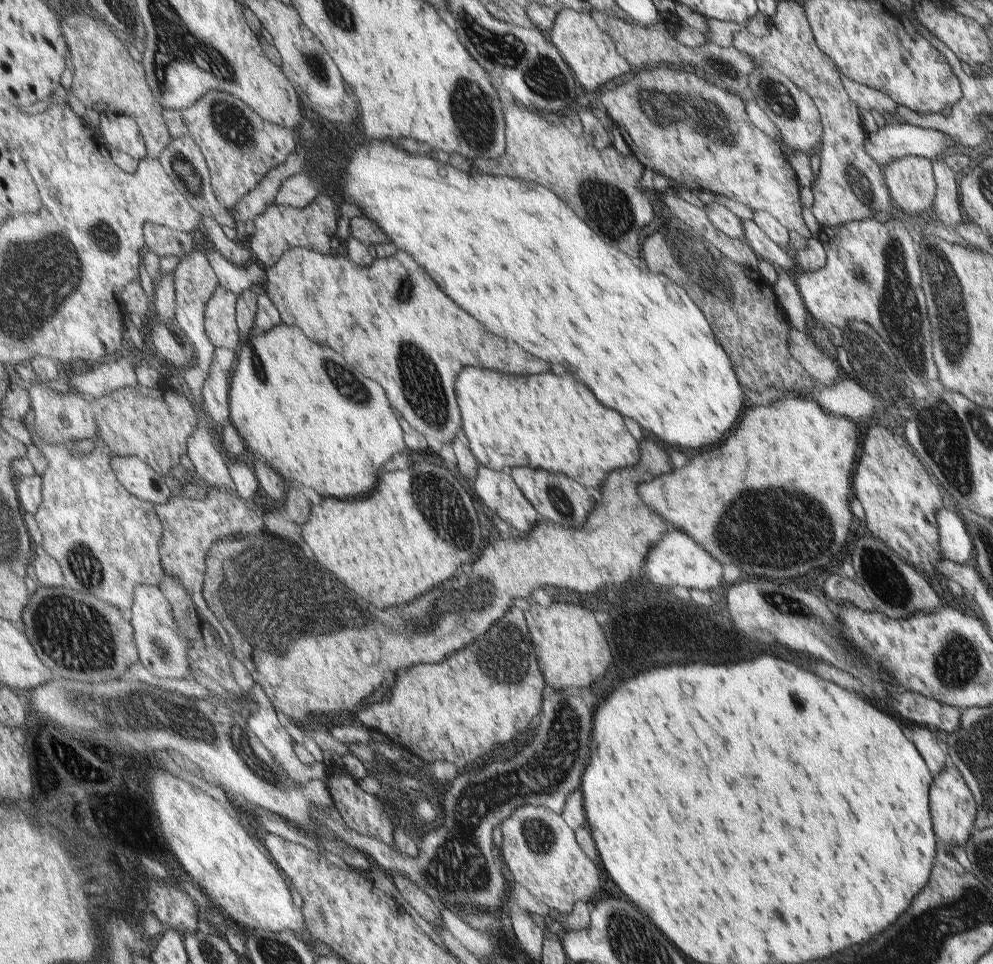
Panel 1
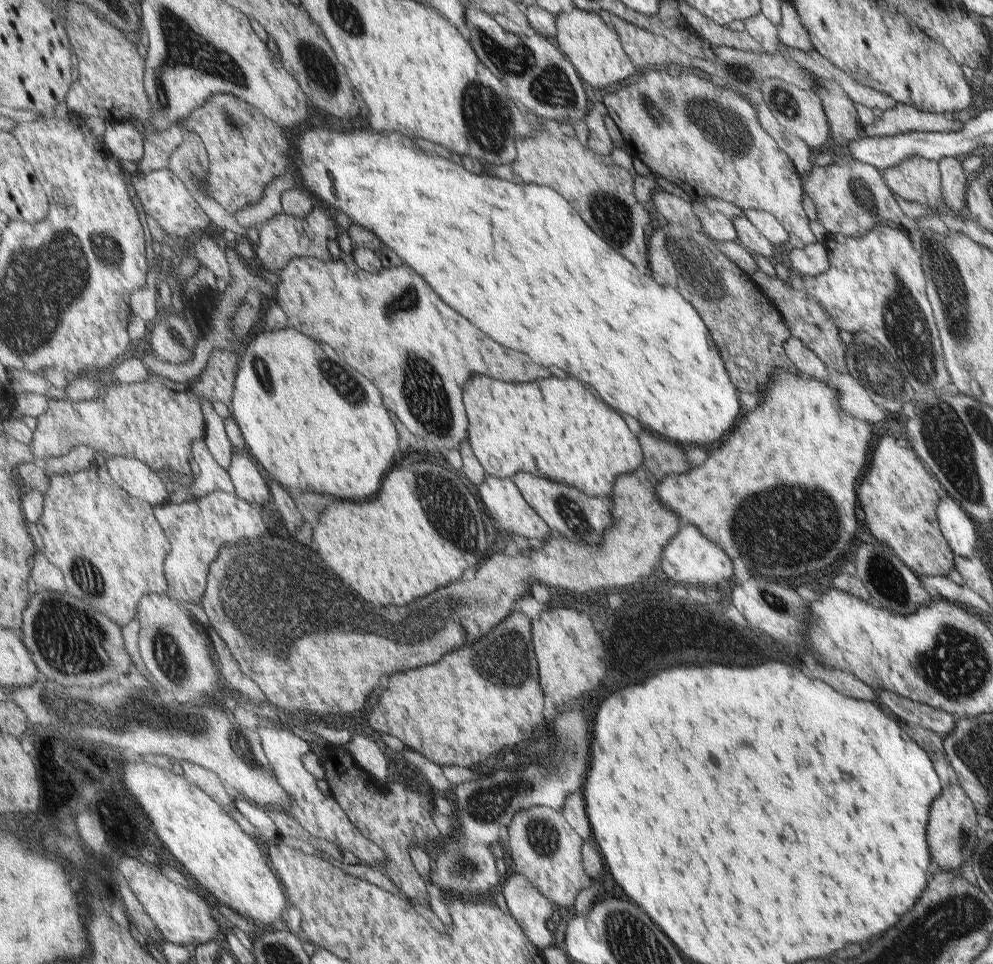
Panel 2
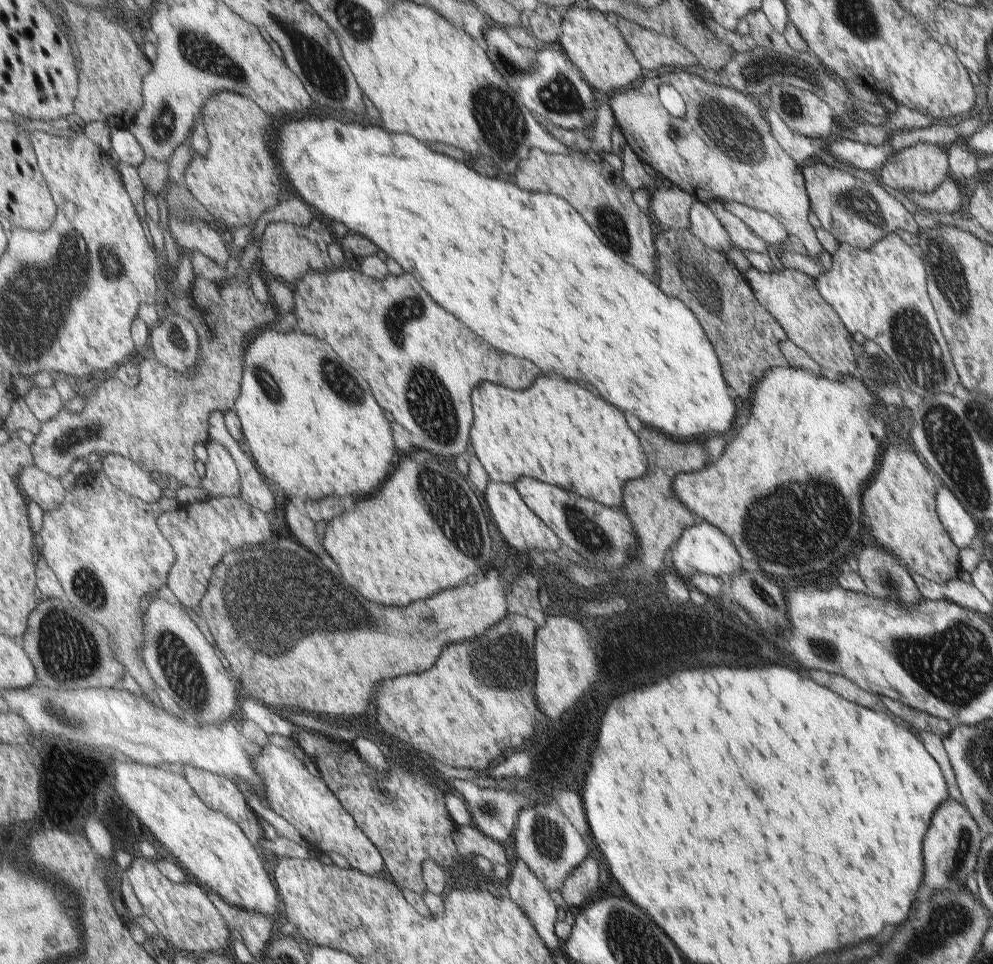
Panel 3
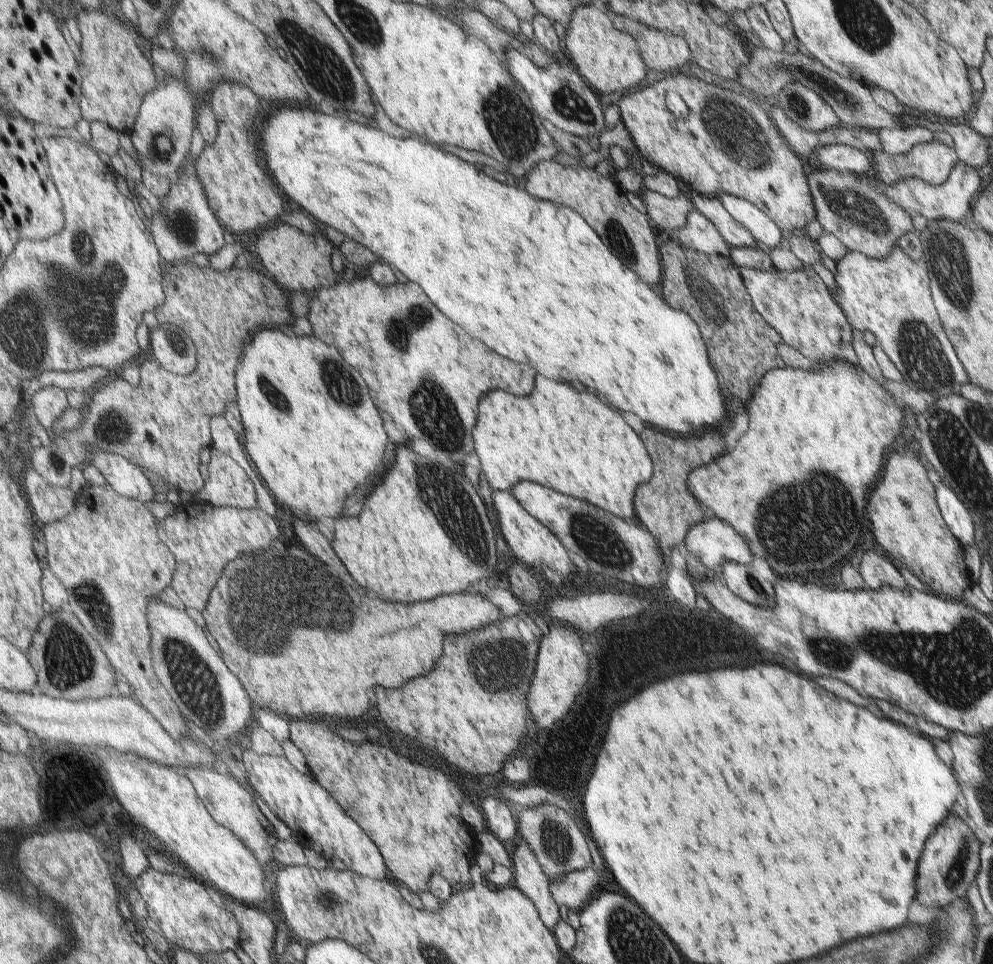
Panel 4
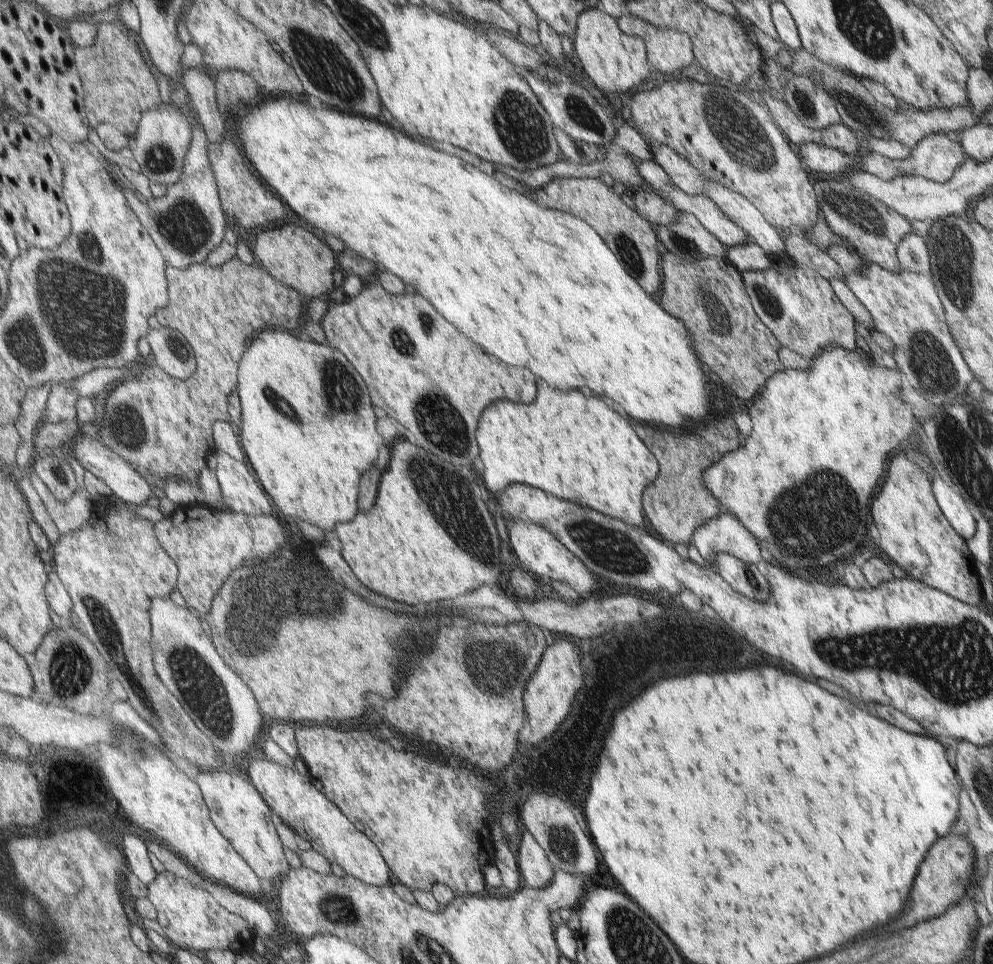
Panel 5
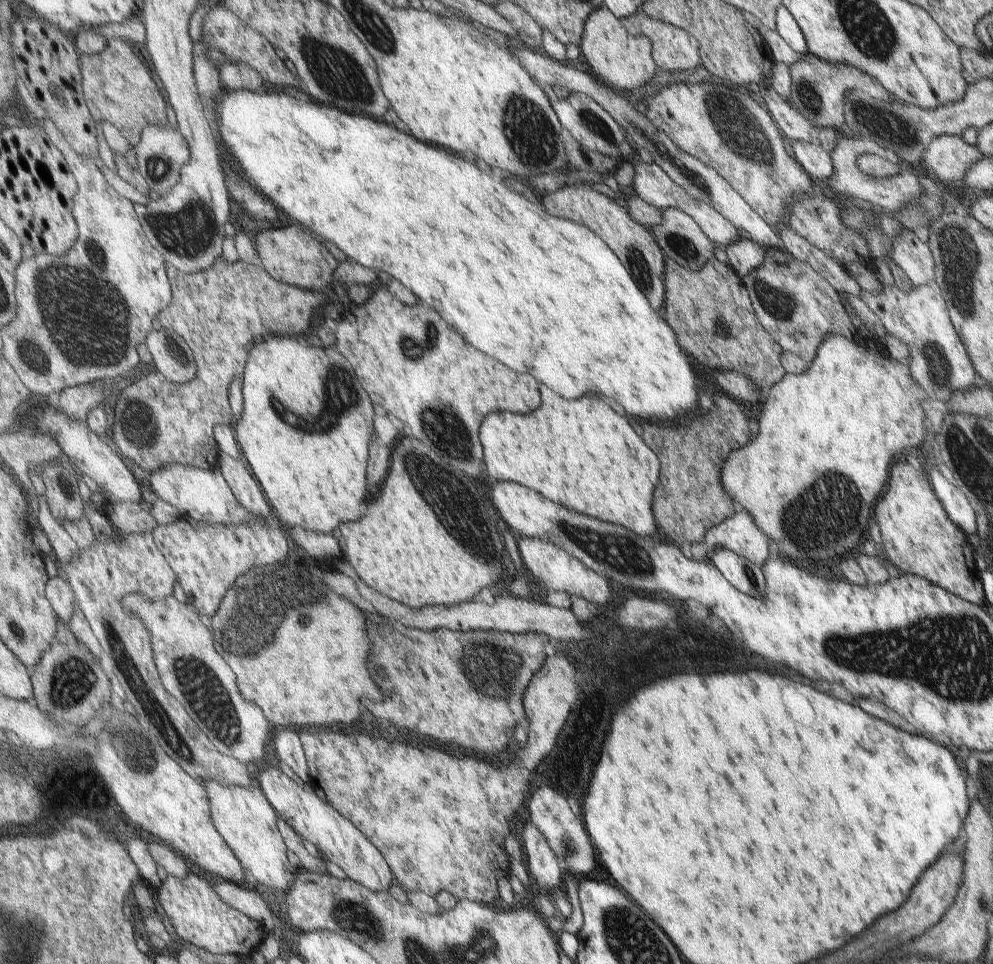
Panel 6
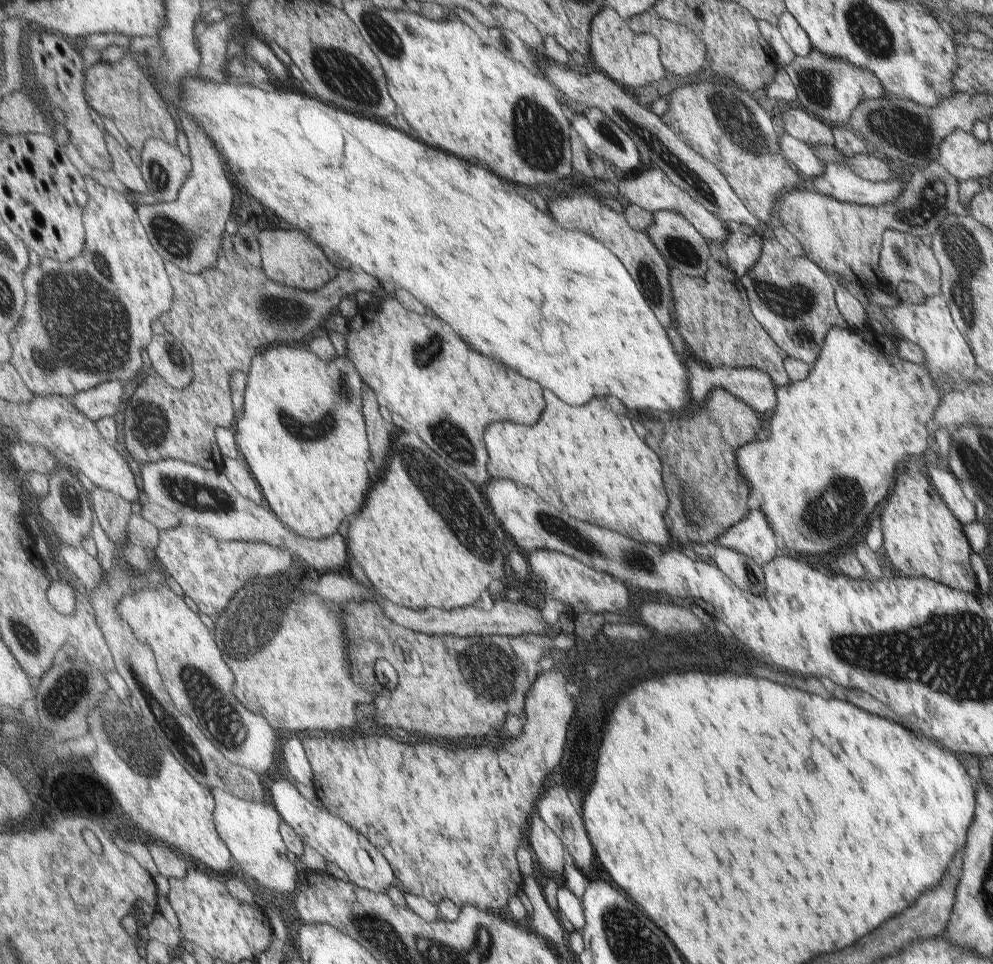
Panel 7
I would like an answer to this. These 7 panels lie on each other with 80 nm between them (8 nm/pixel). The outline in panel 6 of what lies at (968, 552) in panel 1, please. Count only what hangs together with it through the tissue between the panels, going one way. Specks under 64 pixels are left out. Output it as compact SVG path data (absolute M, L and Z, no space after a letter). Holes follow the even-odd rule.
M936 467L929 472L929 478L931 488L943 500L942 506L947 506L947 514L951 514L951 518L955 518L955 522L959 522L967 534L976 532L976 516L967 498L955 486L951 486Z

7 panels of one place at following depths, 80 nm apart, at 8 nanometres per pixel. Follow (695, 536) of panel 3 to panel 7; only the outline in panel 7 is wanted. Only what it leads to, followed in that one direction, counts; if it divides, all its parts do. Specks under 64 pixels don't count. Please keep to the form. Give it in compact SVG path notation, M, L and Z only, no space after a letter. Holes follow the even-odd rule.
M755 508L748 510L738 523L719 535L715 544L739 551L739 554L746 555L760 567L769 564L777 552L770 523L766 515Z

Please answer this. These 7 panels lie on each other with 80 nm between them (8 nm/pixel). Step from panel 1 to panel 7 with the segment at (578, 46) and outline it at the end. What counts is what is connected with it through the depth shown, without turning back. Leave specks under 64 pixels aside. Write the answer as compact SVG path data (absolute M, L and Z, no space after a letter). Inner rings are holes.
M603 7L590 22L590 53L595 67L621 86L643 86L662 78L665 67L659 61L659 43L649 33L635 33L616 10Z

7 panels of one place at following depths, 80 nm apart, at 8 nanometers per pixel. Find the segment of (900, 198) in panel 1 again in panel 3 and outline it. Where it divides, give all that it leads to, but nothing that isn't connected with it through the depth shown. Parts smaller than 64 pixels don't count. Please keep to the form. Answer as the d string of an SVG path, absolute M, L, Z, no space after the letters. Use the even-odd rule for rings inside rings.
M916 143L893 151L875 174L882 184L893 190L931 193L949 175L948 154L933 143Z

